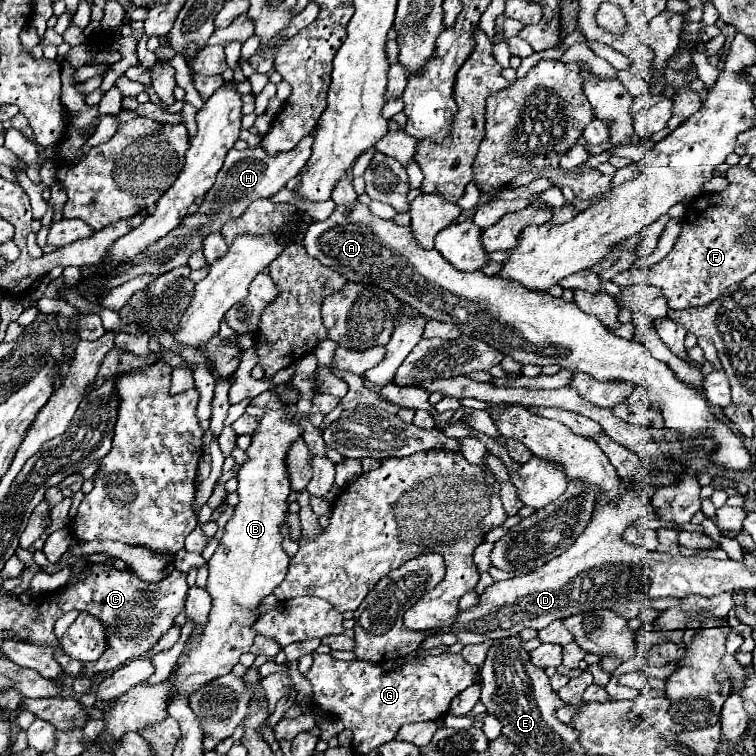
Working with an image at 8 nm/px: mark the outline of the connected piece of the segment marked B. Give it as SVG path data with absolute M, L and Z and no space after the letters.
M285 409L265 411L247 449L249 461L239 469L237 475L239 505L225 525L225 535L219 541L217 551L209 559L207 593L213 599L213 607L207 627L199 643L185 645L185 651L181 653L175 669L163 683L135 685L129 693L117 697L113 709L105 709L105 741L109 745L113 745L127 731L141 731L143 727L165 719L165 707L173 693L189 697L197 687L203 685L201 679L209 681L227 675L239 661L239 657L251 649L257 633L249 629L249 623L255 619L255 615L251 615L249 611L259 607L259 601L285 579L289 565L289 557L281 549L279 525L285 521L287 495L291 493L289 477L285 471L285 453L291 441L295 441L297 437L301 437L301 427L293 421L285 421Z

